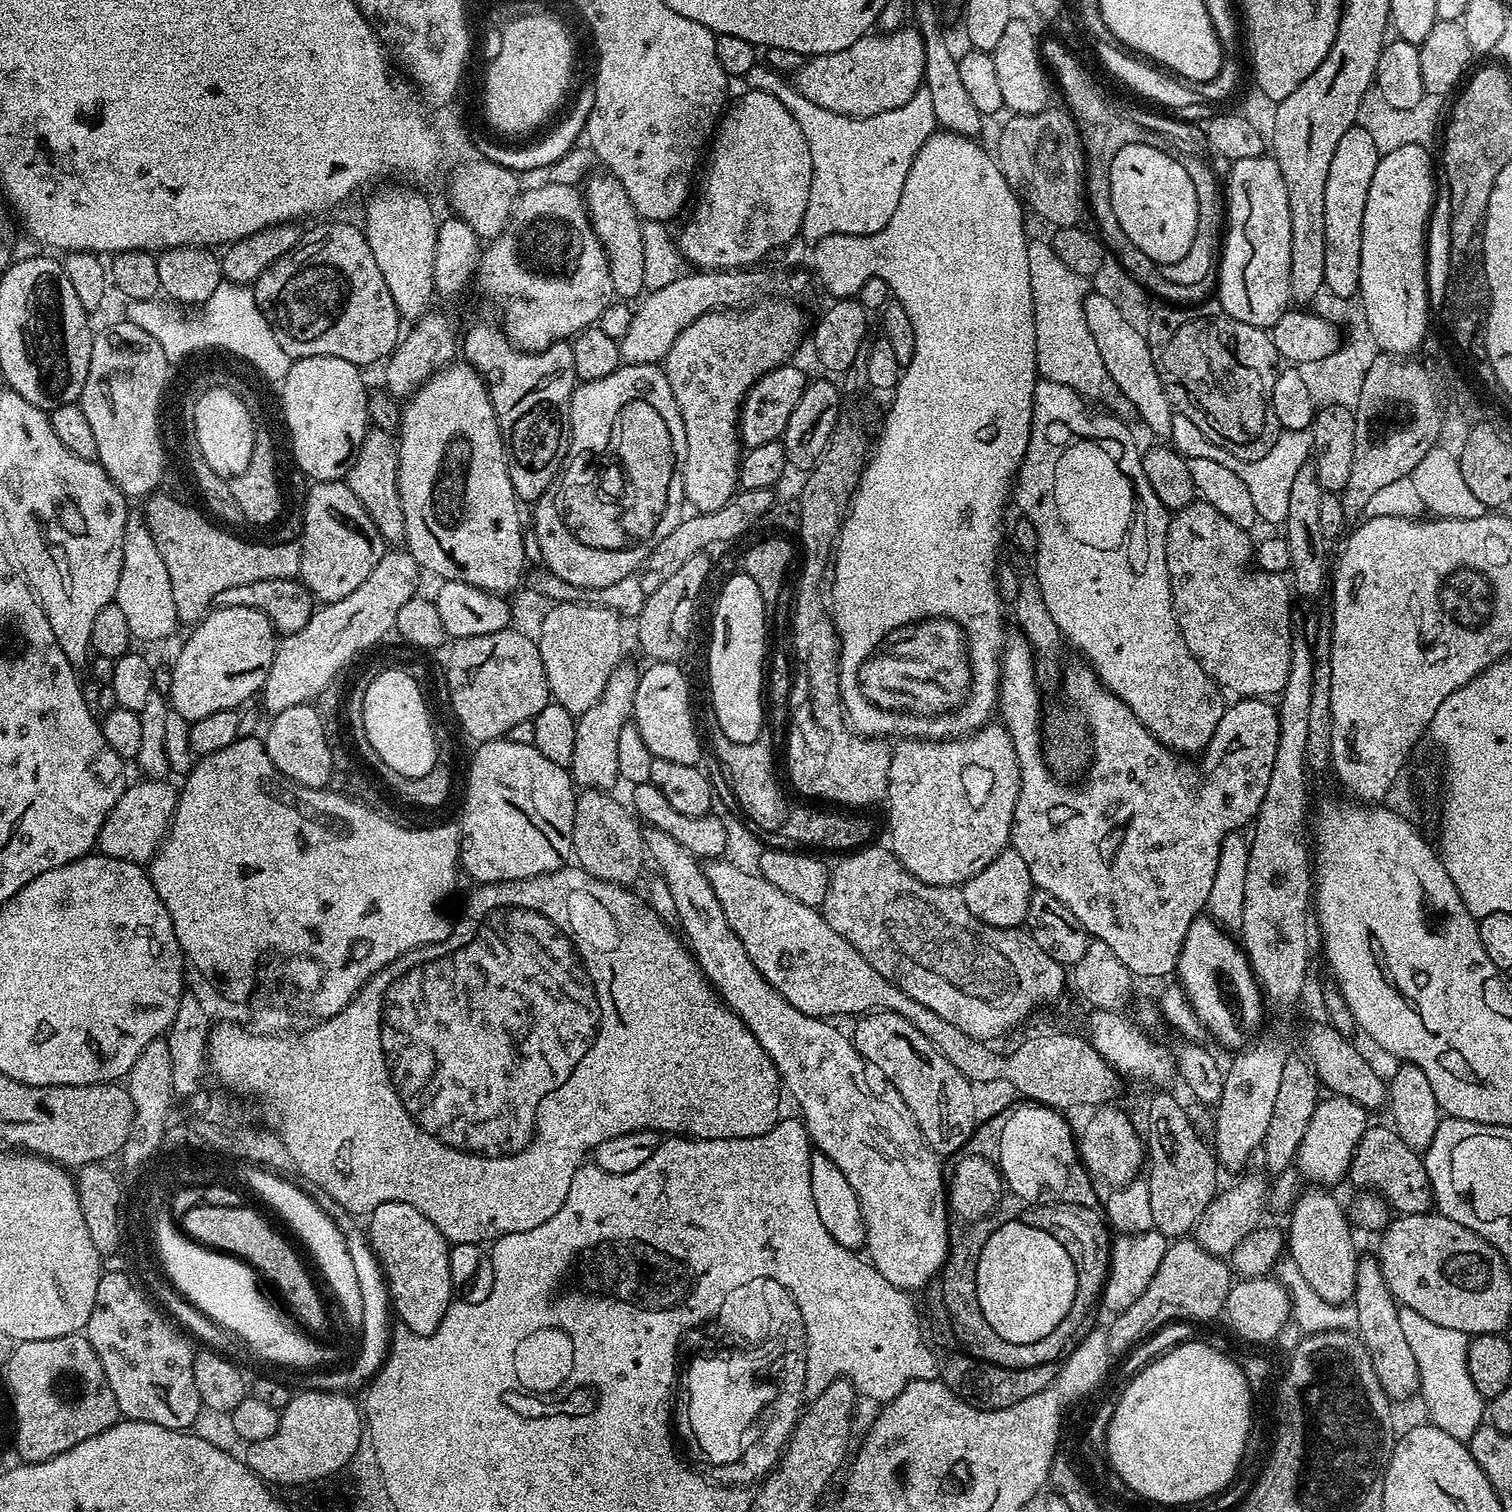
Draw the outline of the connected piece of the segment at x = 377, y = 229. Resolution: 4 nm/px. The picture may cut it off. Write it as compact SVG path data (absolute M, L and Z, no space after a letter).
M388 186L377 187L377 192L369 198L362 231L368 239L370 254L374 254L374 262L378 262L378 270L382 270L382 278L386 278L386 286L390 286L401 321L415 322L433 307L438 215L422 193L412 188L384 187Z

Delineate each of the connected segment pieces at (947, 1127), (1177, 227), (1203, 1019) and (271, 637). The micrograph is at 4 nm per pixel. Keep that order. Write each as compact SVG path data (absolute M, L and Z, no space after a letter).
M879 1009L865 1013L855 1024L852 1041L858 1054L862 1054L872 1068L882 1070L898 1094L902 1094L902 1102L906 1102L910 1114L914 1114L914 1122L918 1122L926 1142L937 1156L947 1158L951 1152L959 1153L978 1125L972 1081L936 1049L936 1044L896 1012Z
M1123 146L1115 155L1114 162L1110 162L1110 193L1115 215L1122 230L1126 230L1126 238L1130 238L1146 258L1161 266L1174 266L1186 258L1190 246L1194 246L1194 234L1200 229L1200 219L1196 187L1178 161L1151 146Z
M1204 914L1197 916L1186 934L1186 942L1182 944L1175 975L1180 976L1179 987L1183 988L1184 996L1200 1020L1203 1031L1205 1033L1208 1031L1222 1047L1240 1050L1261 1031L1259 1030L1260 1019L1264 1016L1266 1000L1262 995L1260 981L1252 972L1252 966L1243 947L1235 939L1232 941L1227 935L1231 936L1215 920Z
M219 606L213 607L211 611L205 615L204 619L199 624L191 629L192 632L187 634L186 639L181 646L181 653L178 655L172 667L172 681L170 682L170 690L166 693L167 703L170 705L171 711L176 712L181 716L185 722L191 722L198 718L206 718L206 714L218 714L218 710L236 710L244 704L252 695L259 693L266 682L266 674L270 674L270 666L274 662L274 654L276 653L276 646L278 643L278 633L272 627L272 619L266 614L262 614L256 608L247 608L246 606L230 606L229 608L222 608Z

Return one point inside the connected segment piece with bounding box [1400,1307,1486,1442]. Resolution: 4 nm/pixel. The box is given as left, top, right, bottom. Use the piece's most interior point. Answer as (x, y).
(1454, 1405)

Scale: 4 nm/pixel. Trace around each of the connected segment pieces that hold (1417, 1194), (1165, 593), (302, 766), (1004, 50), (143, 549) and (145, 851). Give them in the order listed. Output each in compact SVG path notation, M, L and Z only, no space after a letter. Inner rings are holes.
M1387 1123L1369 1126L1362 1134L1354 1150L1352 1164L1348 1168L1347 1179L1352 1180L1356 1190L1371 1190L1383 1198L1397 1213L1405 1216L1422 1214L1433 1207L1432 1187L1426 1174L1426 1166L1421 1153L1410 1150L1396 1136L1395 1128ZM1388 1200L1389 1202L1388 1202ZM1392 1204L1393 1205L1392 1205Z
M1041 379L1036 385L1036 397L1032 407L1032 437L1020 470L1014 481L1014 504L1020 507L1019 515L1025 520L1034 522L1038 530L1038 550L1034 554L1034 571L1038 578L1038 586L1042 586L1042 599L1046 602L1054 622L1058 622L1058 630L1065 641L1068 640L1081 652L1083 659L1096 669L1096 676L1108 691L1113 692L1122 703L1134 710L1134 718L1150 730L1166 747L1173 752L1192 754L1203 753L1208 743L1214 738L1214 730L1218 730L1218 722L1222 722L1222 714L1226 707L1221 689L1212 677L1207 676L1202 666L1190 654L1186 646L1186 638L1182 638L1182 630L1176 621L1172 605L1172 587L1166 566L1166 542L1168 541L1169 509L1154 494L1154 486L1146 479L1146 470L1142 466L1142 448L1136 445L1132 432L1123 424L1121 417L1116 414L1099 416L1087 408L1085 397L1075 392L1070 386L1062 386L1058 382Z
M311 703L290 706L275 713L271 720L268 733L262 736L264 748L270 754L270 762L274 762L286 779L293 780L295 784L307 788L324 788L331 781L328 775L330 749L326 746L322 719L315 707Z
M1011 20L1010 22L1006 22L1006 31L1002 33L1002 39L998 41L998 46L994 46L994 50L991 52L992 57L994 58L994 67L998 69L998 83L1002 85L1002 102L1004 103L1005 109L1009 113L1018 115L1018 116L1025 116L1026 114L1038 114L1039 112L1044 111L1045 108L1049 107L1050 100L1048 100L1048 80L1050 84L1050 76L1047 72L1044 73L1044 67L1046 70L1045 61L1041 59L1041 41L1036 38L1035 34L1032 33L1033 25L1026 20Z
M136 514L129 515L128 525L124 531L122 574L118 578L114 603L125 616L133 641L165 639L177 631L174 592L170 590L170 574L166 574L166 562L162 562L162 554L158 554L158 546L150 534L147 523Z
M140 778L137 784L129 783L122 798L108 811L102 822L98 848L103 855L125 860L131 864L147 865L156 855L176 812L177 785L167 784L167 779Z

